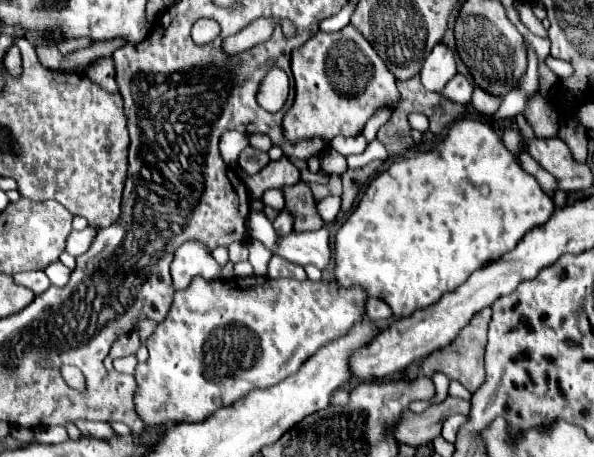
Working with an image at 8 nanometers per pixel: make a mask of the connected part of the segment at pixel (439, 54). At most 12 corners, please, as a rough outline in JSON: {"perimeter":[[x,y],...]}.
{"perimeter":[[442,42],[426,58],[420,78],[426,90],[442,92],[458,72],[454,52]]}

